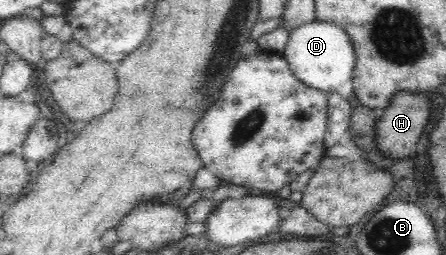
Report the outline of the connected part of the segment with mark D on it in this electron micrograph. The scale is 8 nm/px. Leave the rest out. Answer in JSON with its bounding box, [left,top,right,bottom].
[282,20,354,99]

